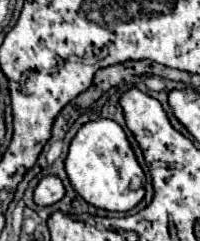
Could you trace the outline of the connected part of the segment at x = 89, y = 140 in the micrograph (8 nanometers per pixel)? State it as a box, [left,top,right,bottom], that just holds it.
[65,118,145,212]

